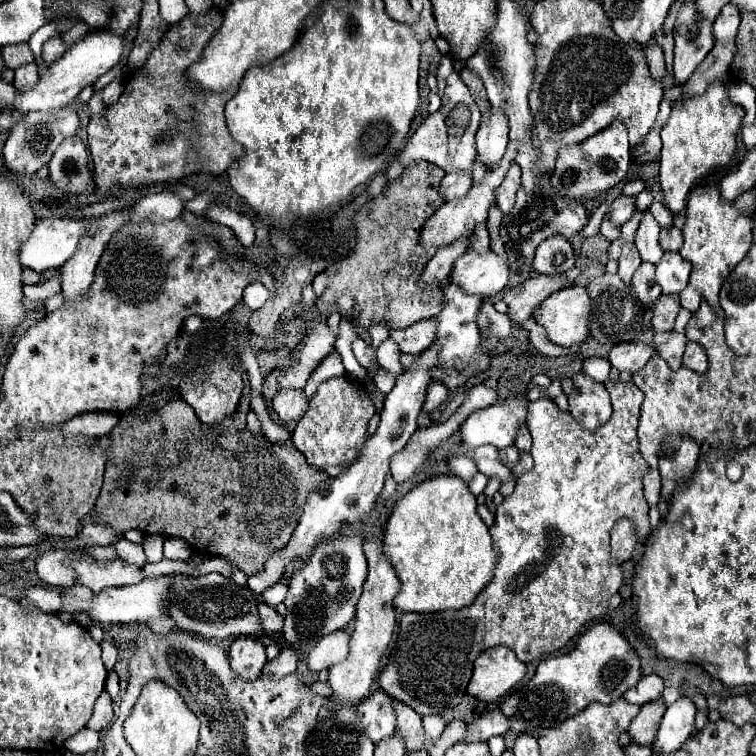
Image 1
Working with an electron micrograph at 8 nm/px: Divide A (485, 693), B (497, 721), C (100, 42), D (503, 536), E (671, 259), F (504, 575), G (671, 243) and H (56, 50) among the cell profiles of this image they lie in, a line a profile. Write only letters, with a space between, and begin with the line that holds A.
A
B
C
D F
E
G
H

